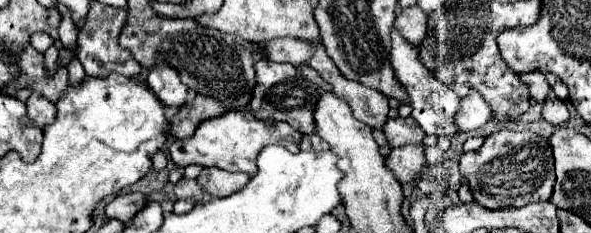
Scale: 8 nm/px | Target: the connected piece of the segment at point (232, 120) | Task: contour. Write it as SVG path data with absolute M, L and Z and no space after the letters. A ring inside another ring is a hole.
M241 110L241 112L225 112L223 116L203 122L195 130L193 138L175 140L169 150L175 166L179 168L185 168L189 164L201 164L201 166L217 166L229 172L245 172L253 176L257 172L255 158L263 146L279 144L289 152L299 152L299 142L301 142L301 134L295 128L291 128L287 122L257 120L251 114L251 110Z

